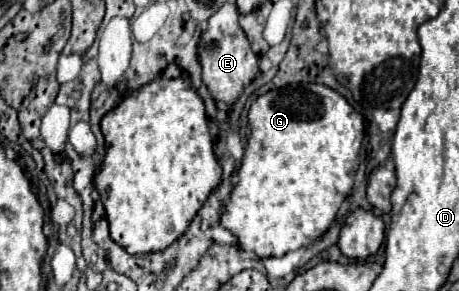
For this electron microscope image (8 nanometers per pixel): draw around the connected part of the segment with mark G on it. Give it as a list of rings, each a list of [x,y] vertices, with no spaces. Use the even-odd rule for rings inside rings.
[[[309,82],[309,84],[289,84],[289,86],[275,88],[275,90],[269,90],[269,92],[261,94],[261,96],[257,96],[255,102],[249,108],[247,118],[249,118],[251,134],[247,138],[247,146],[243,150],[243,160],[241,160],[241,166],[237,170],[237,184],[233,186],[233,190],[229,194],[229,202],[225,204],[225,208],[221,212],[219,224],[223,228],[227,228],[229,232],[233,232],[233,236],[237,238],[237,244],[239,244],[241,250],[253,252],[257,258],[283,256],[283,254],[287,254],[291,250],[315,244],[321,238],[321,234],[333,224],[333,220],[335,220],[335,216],[339,212],[339,206],[343,204],[345,196],[351,194],[351,190],[353,190],[353,172],[357,172],[361,162],[365,160],[365,120],[363,120],[363,116],[359,112],[355,112],[351,108],[351,104],[339,92],[335,92],[333,88]]]

